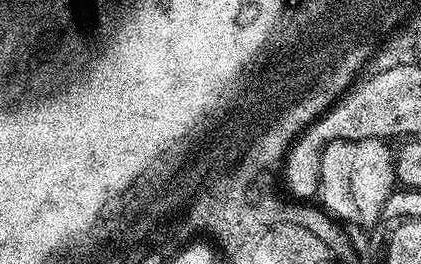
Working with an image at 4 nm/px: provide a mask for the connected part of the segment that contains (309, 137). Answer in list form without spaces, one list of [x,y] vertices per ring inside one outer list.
[[[351,90],[346,96],[339,98],[331,106],[330,110],[311,123],[297,139],[290,145],[284,160],[284,187],[291,191],[289,194],[298,201],[310,201],[319,194],[318,189],[318,163],[322,159],[322,150],[337,139],[348,141],[360,141],[361,139],[397,140],[402,137],[402,117],[384,113],[388,109],[388,103],[382,95],[374,97],[372,91],[368,93],[356,93]]]

